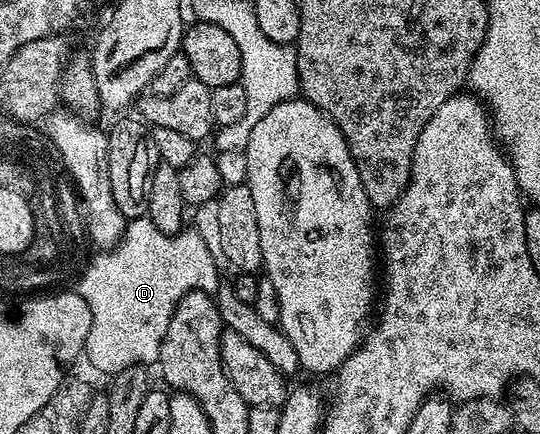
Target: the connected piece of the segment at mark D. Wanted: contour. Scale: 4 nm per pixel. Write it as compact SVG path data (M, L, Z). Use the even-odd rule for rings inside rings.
M146 217L130 220L119 238L118 245L100 250L98 254L91 259L94 267L91 267L82 280L83 295L90 300L93 308L85 359L88 359L101 374L107 375L106 377L119 375L130 367L154 364L159 358L165 329L169 329L169 321L181 297L185 297L185 293L190 291L215 293L221 284L220 264L213 257L213 253L209 253L209 245L201 241L194 229L184 229L175 235L166 235Z

